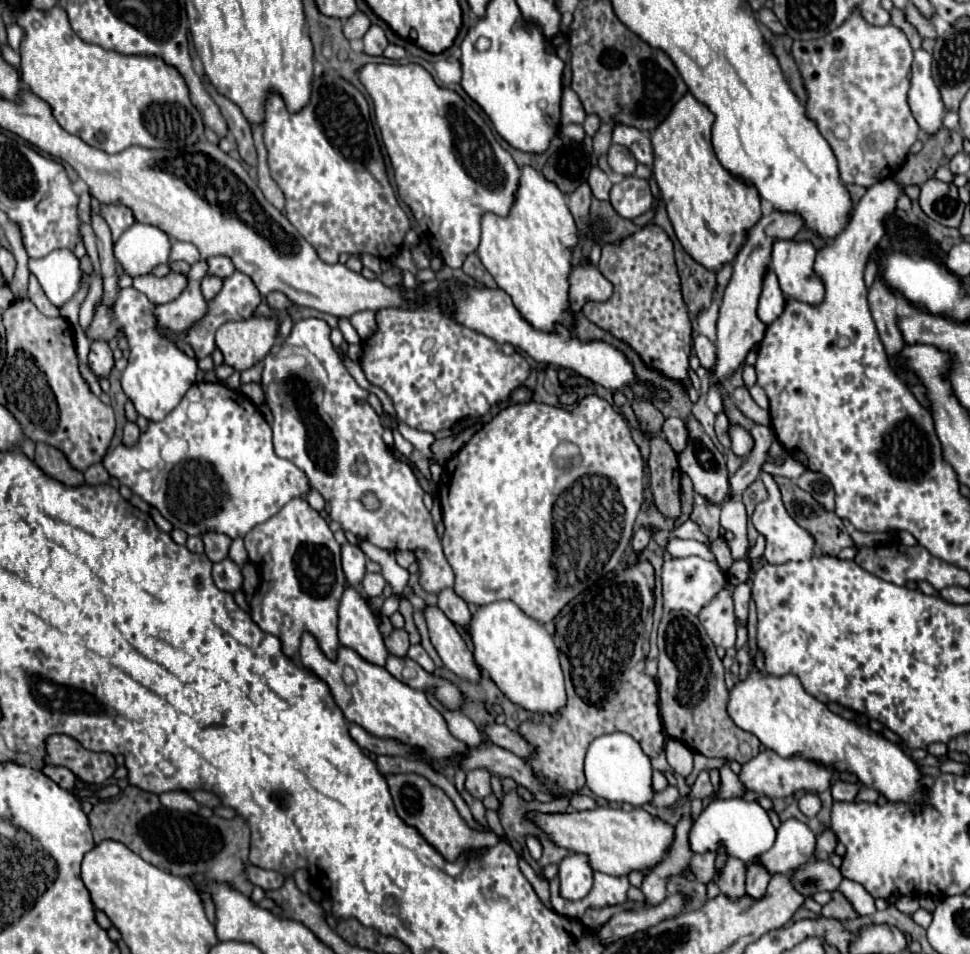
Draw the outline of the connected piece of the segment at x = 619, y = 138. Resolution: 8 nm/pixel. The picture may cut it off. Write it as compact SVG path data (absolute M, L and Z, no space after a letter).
M615 124L615 128L613 128L613 144L627 146L633 152L633 156L637 158L637 162L641 162L645 166L653 164L651 140L645 138L637 128L629 128L625 124Z

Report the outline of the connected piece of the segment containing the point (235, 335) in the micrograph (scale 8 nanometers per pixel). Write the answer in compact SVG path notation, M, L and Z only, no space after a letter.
M253 314L247 320L225 322L217 330L217 348L223 352L225 364L241 372L263 360L277 338L279 320Z

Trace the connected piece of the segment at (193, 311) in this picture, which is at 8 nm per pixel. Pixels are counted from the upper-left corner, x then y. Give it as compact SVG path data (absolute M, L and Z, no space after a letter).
M199 260L197 264L191 266L191 272L187 274L187 278L189 278L187 290L177 300L173 300L169 304L161 304L159 308L156 308L155 315L158 324L177 334L183 334L207 312L207 302L199 288L199 282L205 276L207 268L209 266L205 264L205 260Z

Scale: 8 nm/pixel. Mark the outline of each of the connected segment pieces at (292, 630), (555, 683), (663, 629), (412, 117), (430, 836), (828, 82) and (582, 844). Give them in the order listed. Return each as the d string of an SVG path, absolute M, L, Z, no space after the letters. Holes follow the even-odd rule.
M293 498L279 514L275 514L265 524L259 524L245 536L245 548L249 552L249 560L261 568L263 582L255 598L251 600L251 618L259 624L261 630L277 636L283 642L283 652L287 656L295 656L299 648L299 640L303 632L311 632L327 658L335 658L339 648L337 638L337 604L341 600L345 588L345 576L341 570L341 546L335 542L331 528L321 518L317 510L313 510L307 500Z
M499 600L479 606L469 620L469 636L477 664L489 672L511 702L539 714L555 714L565 706L563 672L553 636L541 622L525 616L517 604Z
M667 612L659 622L659 706L669 738L685 742L707 758L749 762L759 754L761 742L751 732L737 728L725 714L729 690L723 680L723 664L699 618L691 612Z
M365 64L357 76L373 100L375 122L393 166L398 196L411 208L421 230L421 240L425 240L447 266L461 268L467 254L479 246L481 216L485 212L499 216L509 214L519 184L519 166L495 140L481 114L465 104L455 90L437 86L421 64Z
M391 774L387 778L393 802L395 802L395 810L397 814L409 824L415 826L423 838L435 846L447 860L455 860L463 850L471 850L471 848L491 848L499 842L499 836L493 832L479 832L467 826L467 822L459 816L457 808L453 806L453 802L449 800L449 796L433 786L427 778L419 776L419 774Z
M853 10L853 14L841 24L841 28L835 28L833 32L829 32L829 36L821 36L817 40L795 40L791 54L807 90L805 112L833 148L839 162L841 182L871 186L879 180L891 178L903 166L907 152L919 134L919 124L915 122L907 104L913 50L903 30L893 26L891 22L885 26L873 26L857 10ZM837 124L849 124L847 140L835 138L833 128Z
M599 806L587 812L571 814L531 814L531 818L545 830L545 834L569 852L583 852L591 860L591 868L597 872L627 876L629 872L647 872L655 868L675 840L675 826L645 812L643 808L633 808L631 812L621 808Z

